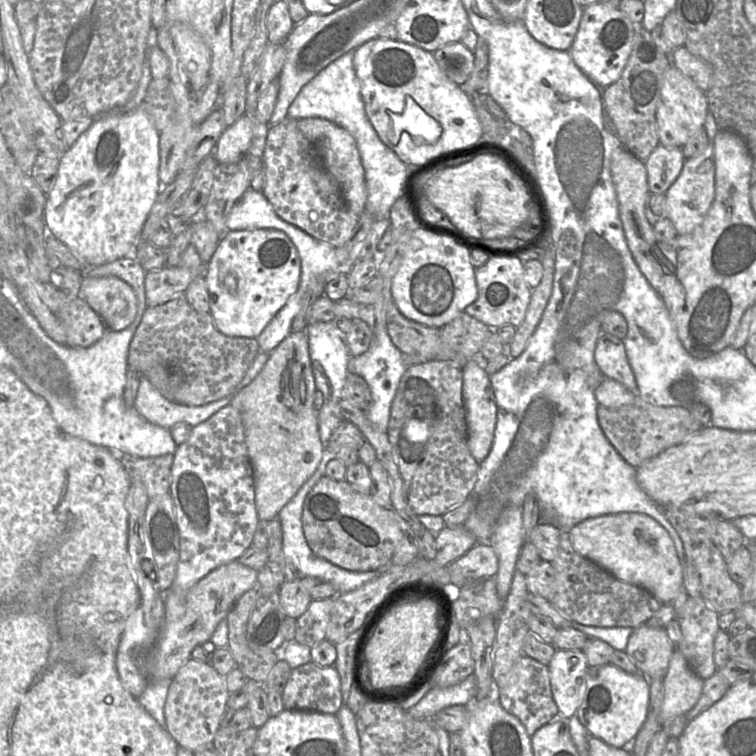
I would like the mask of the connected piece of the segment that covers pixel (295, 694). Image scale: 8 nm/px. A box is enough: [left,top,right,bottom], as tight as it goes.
[281,665,342,714]

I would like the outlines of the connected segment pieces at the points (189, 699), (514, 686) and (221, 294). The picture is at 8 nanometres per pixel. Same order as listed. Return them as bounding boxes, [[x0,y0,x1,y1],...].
[[165,658,230,752],[499,654,559,737],[204,230,301,338]]

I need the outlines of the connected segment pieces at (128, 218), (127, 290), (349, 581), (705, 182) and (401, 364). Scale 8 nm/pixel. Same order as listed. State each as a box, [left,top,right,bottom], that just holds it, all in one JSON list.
[[46,105,160,266],[79,275,138,331],[277,455,380,594],[664,142,715,236],[350,327,407,433]]

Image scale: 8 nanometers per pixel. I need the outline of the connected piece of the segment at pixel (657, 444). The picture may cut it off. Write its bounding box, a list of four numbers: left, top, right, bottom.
[597,397,703,467]

